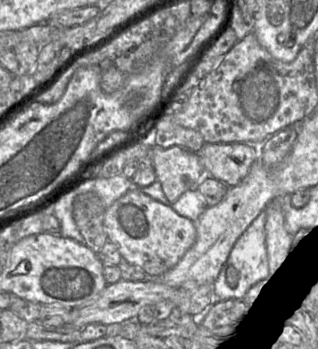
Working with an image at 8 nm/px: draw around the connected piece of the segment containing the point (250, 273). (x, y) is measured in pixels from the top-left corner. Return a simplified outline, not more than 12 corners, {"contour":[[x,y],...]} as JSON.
{"contour":[[266,212],[232,248],[212,305],[242,300],[269,276]]}

